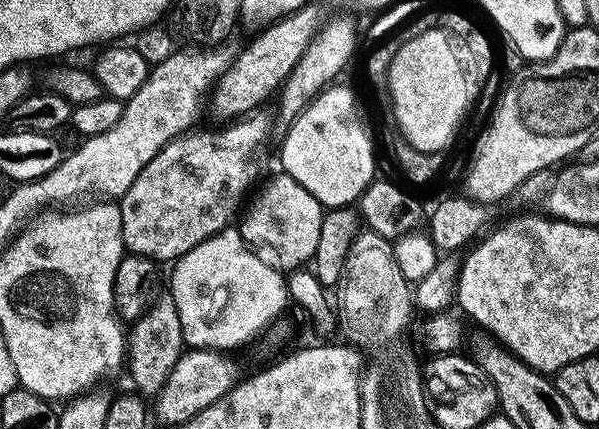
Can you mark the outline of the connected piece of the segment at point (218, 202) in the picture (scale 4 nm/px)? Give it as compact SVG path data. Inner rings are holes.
M264 112L247 114L244 120L235 121L222 127L222 130L188 132L169 142L161 150L160 155L148 164L129 192L120 200L121 232L129 255L139 255L159 264L175 263L184 255L190 254L198 245L229 227L234 222L234 217L239 217L247 201L246 193L255 189L254 181L258 178L258 153L270 138L270 118L262 113Z

